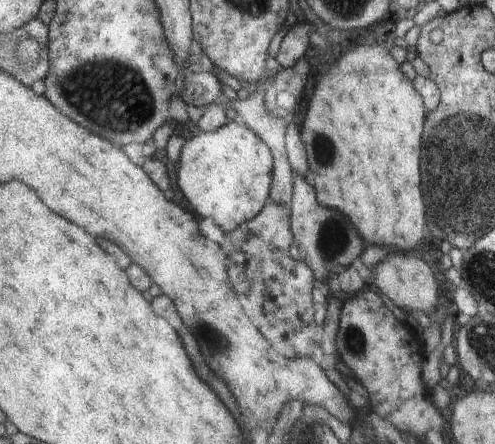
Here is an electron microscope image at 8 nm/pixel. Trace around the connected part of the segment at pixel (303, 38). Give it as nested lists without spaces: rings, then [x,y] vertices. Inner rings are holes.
[[[298,10],[298,15],[300,17],[299,23],[289,29],[288,34],[284,36],[284,40],[282,40],[280,45],[280,52],[278,53],[277,61],[284,69],[291,68],[292,66],[297,65],[303,57],[310,56],[310,54],[306,52],[306,50],[310,50],[310,48],[308,48],[308,34],[310,34],[310,28],[308,28],[308,26],[302,26],[302,16],[300,16],[300,12],[302,12],[302,10]]]

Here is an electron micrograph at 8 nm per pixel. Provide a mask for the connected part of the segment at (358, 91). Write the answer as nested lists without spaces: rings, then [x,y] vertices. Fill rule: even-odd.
[[[360,46],[354,52],[346,54],[344,58],[340,58],[316,84],[310,106],[308,106],[308,114],[306,120],[302,124],[302,140],[306,144],[306,152],[308,152],[308,164],[310,170],[308,174],[314,176],[314,186],[318,186],[316,192],[317,202],[321,206],[336,208],[342,210],[342,214],[350,214],[350,218],[354,218],[354,226],[358,226],[358,230],[362,230],[362,234],[366,234],[366,242],[370,244],[384,244],[388,248],[392,248],[394,252],[410,252],[414,248],[418,248],[420,240],[424,238],[424,228],[426,228],[426,220],[424,220],[424,204],[422,204],[422,194],[420,194],[420,138],[422,138],[422,126],[424,126],[424,104],[420,94],[414,90],[412,82],[400,72],[396,60],[382,48],[378,46]],[[358,124],[366,124],[370,128],[356,128]]]

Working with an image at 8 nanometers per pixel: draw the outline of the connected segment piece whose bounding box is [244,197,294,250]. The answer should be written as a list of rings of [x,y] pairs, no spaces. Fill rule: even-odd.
[[[271,197],[270,205],[266,205],[261,213],[246,222],[244,227],[266,242],[276,244],[282,250],[289,250],[294,233],[294,230],[290,230],[290,207],[282,202],[274,202]]]

